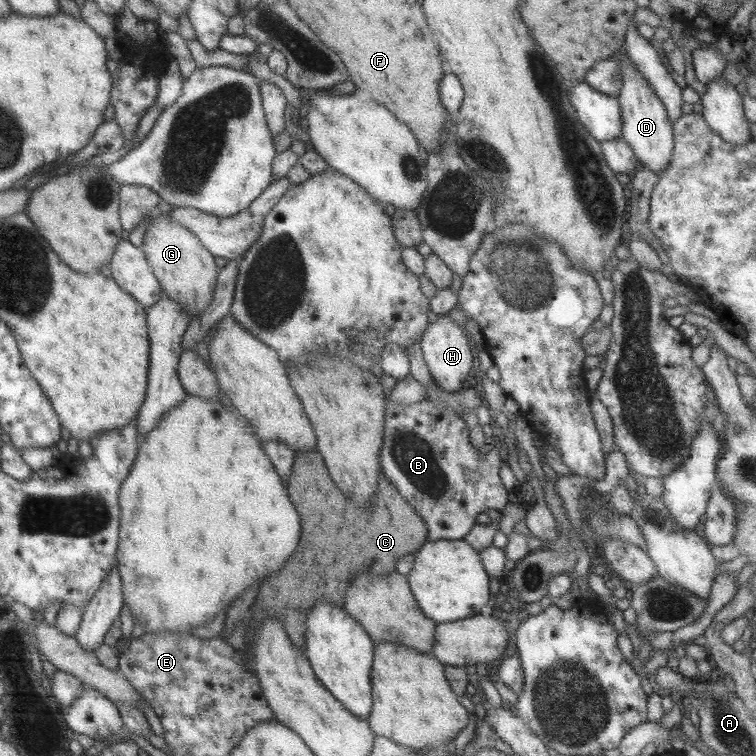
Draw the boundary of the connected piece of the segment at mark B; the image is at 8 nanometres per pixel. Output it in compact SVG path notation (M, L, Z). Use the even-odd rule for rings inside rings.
M390 399L385 401L383 443L381 443L381 473L397 489L397 493L424 521L429 541L461 540L476 524L478 514L487 509L502 511L508 502L508 492L499 480L501 458L493 447L485 455L479 455L467 435L464 417L437 407L431 401L423 400L410 405L401 405Z

